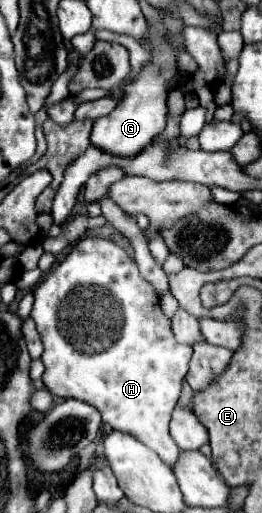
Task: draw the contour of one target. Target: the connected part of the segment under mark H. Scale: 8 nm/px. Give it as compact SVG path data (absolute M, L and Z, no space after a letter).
M85 236L81 238L73 248L71 252L59 262L55 264L45 276L43 280L39 282L39 286L33 290L33 296L35 296L35 304L33 304L33 310L31 310L31 318L35 320L37 324L37 332L43 340L43 364L45 364L45 374L43 374L43 382L47 386L47 390L53 394L53 396L59 396L59 398L77 398L77 400L85 400L89 404L93 404L95 408L99 408L101 412L101 418L103 418L103 424L109 424L111 428L117 428L121 432L131 432L133 436L137 436L145 446L149 446L151 450L155 450L159 454L159 458L165 462L165 464L173 464L179 456L179 448L177 444L173 442L173 438L169 436L169 420L171 420L171 412L177 404L177 398L181 394L181 382L187 374L187 364L191 360L191 352L193 348L185 346L185 344L177 344L173 332L171 332L171 322L163 316L161 308L159 308L159 298L157 294L153 292L151 284L147 284L141 276L139 276L139 268L137 264L127 256L127 252L123 248L119 248L115 242L111 240L105 240L105 238L93 238L93 236Z

